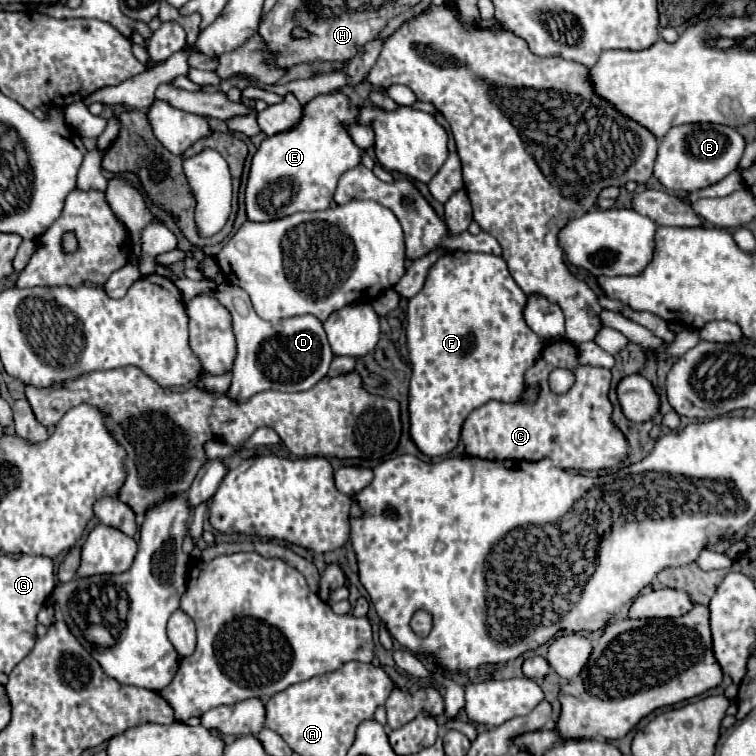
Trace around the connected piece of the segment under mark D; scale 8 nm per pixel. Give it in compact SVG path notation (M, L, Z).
M181 277L175 281L177 289L181 291L183 299L189 301L195 295L211 295L227 307L233 319L233 333L237 339L237 355L233 363L233 381L229 395L235 399L249 399L259 391L307 391L315 383L319 383L331 365L333 351L329 347L323 323L315 319L315 315L301 315L291 319L279 319L279 321L265 321L261 319L253 305L249 295L227 281L223 283L211 283L207 281L191 281L187 277Z

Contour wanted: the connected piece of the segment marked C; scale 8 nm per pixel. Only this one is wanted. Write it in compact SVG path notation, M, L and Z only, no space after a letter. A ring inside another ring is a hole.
M547 341L543 347L541 357L535 361L531 369L525 373L527 385L537 383L541 387L541 395L533 405L505 405L497 401L489 401L481 405L479 409L471 411L471 415L465 419L461 429L461 441L465 443L467 455L481 457L481 459L527 459L527 461L539 461L543 457L549 457L557 467L561 469L585 469L585 471L599 471L607 467L619 465L627 457L627 439L621 433L621 429L611 421L613 405L609 401L609 389L611 389L611 371L591 365L579 363L579 349L567 341ZM553 369L571 369L575 373L575 383L567 393L553 393L549 389L549 373Z

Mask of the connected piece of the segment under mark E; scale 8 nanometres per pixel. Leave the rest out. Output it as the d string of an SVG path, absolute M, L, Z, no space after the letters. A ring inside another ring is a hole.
M341 91L325 93L325 95L317 95L303 107L303 117L293 129L281 131L273 137L263 139L261 147L257 149L251 161L251 173L249 173L249 183L245 191L249 221L271 221L271 219L293 215L297 211L327 209L333 201L333 193L337 189L339 177L347 169L357 167L363 157L363 151L353 143L347 131L349 123L357 123L357 117L359 117L359 107L353 105L345 93Z

